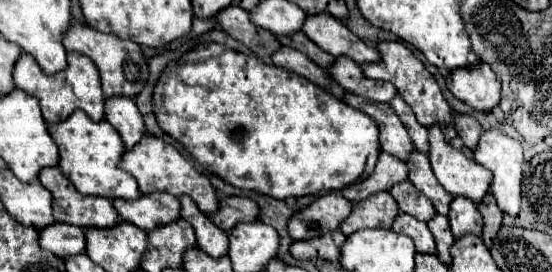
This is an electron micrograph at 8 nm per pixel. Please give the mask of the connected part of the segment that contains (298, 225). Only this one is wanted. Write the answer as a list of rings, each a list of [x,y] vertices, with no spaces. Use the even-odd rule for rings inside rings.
[[[341,193],[323,195],[291,217],[287,225],[289,237],[293,241],[301,241],[331,233],[339,227],[339,223],[343,223],[343,219],[347,219],[351,209],[353,203],[347,201]]]

